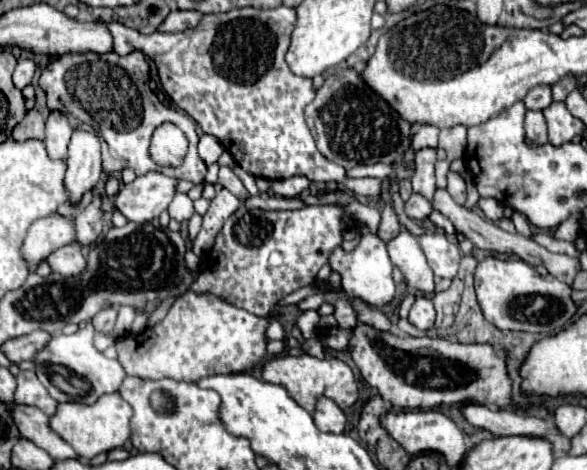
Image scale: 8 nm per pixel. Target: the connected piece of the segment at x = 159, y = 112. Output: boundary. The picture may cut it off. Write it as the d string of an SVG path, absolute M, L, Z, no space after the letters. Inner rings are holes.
M140 50L132 54L118 56L112 54L64 54L56 62L48 64L42 70L40 86L48 94L48 110L62 110L70 118L74 130L96 130L98 136L108 144L102 150L102 168L104 172L120 172L132 168L136 176L144 176L152 170L168 174L170 178L184 178L192 184L198 184L206 176L206 164L198 156L196 144L196 122L180 109L163 105L148 86L150 66ZM164 122L174 122L190 140L190 150L180 168L162 168L152 162L148 154L152 130Z

